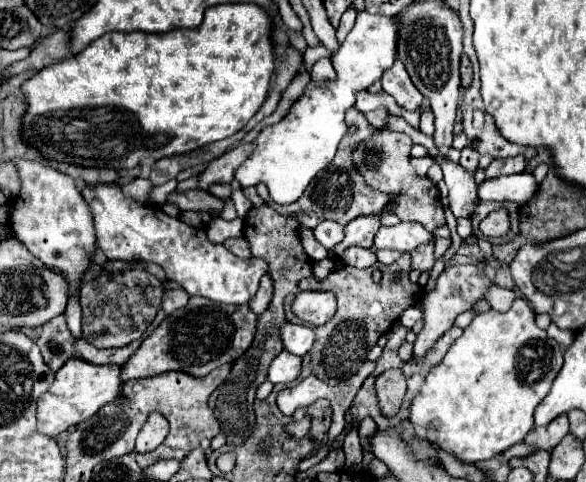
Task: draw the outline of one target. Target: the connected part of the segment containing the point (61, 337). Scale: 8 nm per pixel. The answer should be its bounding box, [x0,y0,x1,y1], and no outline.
[21,313,141,371]

